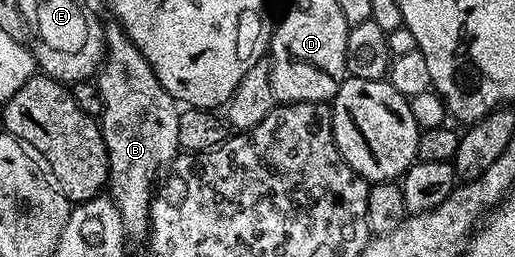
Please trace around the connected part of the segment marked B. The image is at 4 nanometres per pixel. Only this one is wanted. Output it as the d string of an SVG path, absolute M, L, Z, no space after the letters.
M114 18L104 24L105 55L96 76L96 85L102 94L103 114L100 117L101 132L108 156L108 192L119 208L125 235L140 239L150 228L149 206L155 189L154 182L160 170L169 167L179 151L178 118L181 111L177 101L158 82L153 68L130 42L124 27Z

